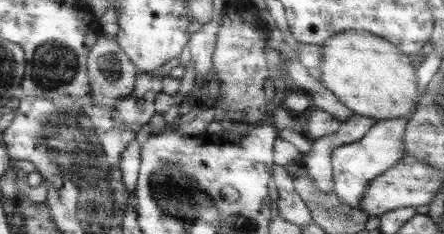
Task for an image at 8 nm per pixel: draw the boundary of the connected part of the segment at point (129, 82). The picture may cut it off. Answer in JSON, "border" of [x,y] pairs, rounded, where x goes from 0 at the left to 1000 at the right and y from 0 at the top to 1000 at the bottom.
{"border":[[[232,141],[216,158],[212,192],[198,209],[194,235],[194,312],[200,363],[200,402],[212,444],[241,453],[257,466],[266,427],[288,410],[302,363],[306,295],[293,256],[266,201],[257,154],[239,158]]]}

